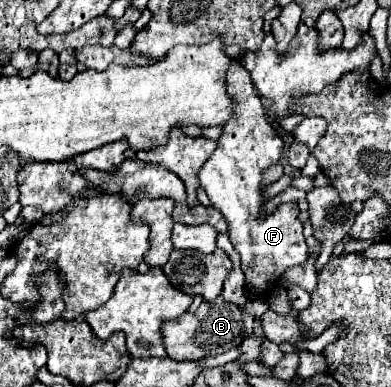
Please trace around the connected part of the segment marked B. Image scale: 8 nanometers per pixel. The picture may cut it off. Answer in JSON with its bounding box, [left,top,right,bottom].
[162,295,244,361]

